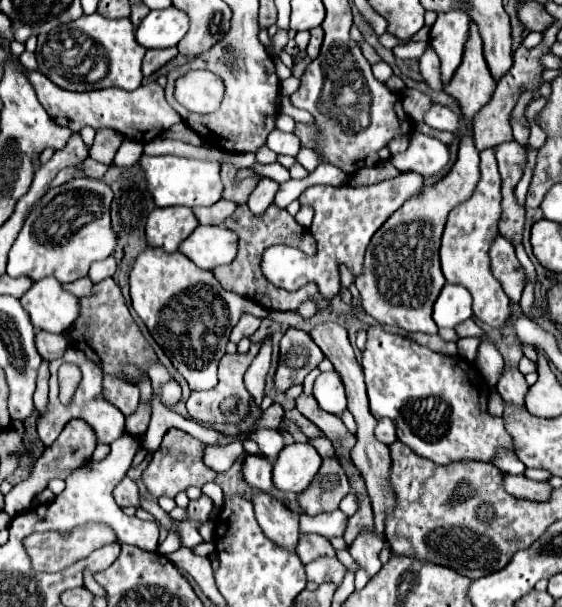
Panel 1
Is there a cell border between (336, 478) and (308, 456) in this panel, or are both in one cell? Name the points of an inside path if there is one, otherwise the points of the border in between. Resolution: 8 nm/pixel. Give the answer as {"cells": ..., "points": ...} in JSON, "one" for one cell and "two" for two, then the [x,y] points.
{"cells":"two","points":[[298,494],[306,490],[306,487],[317,476],[322,466],[320,454],[308,442]]}

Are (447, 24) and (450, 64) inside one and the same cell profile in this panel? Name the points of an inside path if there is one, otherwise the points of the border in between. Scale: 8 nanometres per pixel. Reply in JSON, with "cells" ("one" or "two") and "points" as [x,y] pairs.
{"cells":"one","points":[[451,44]]}

